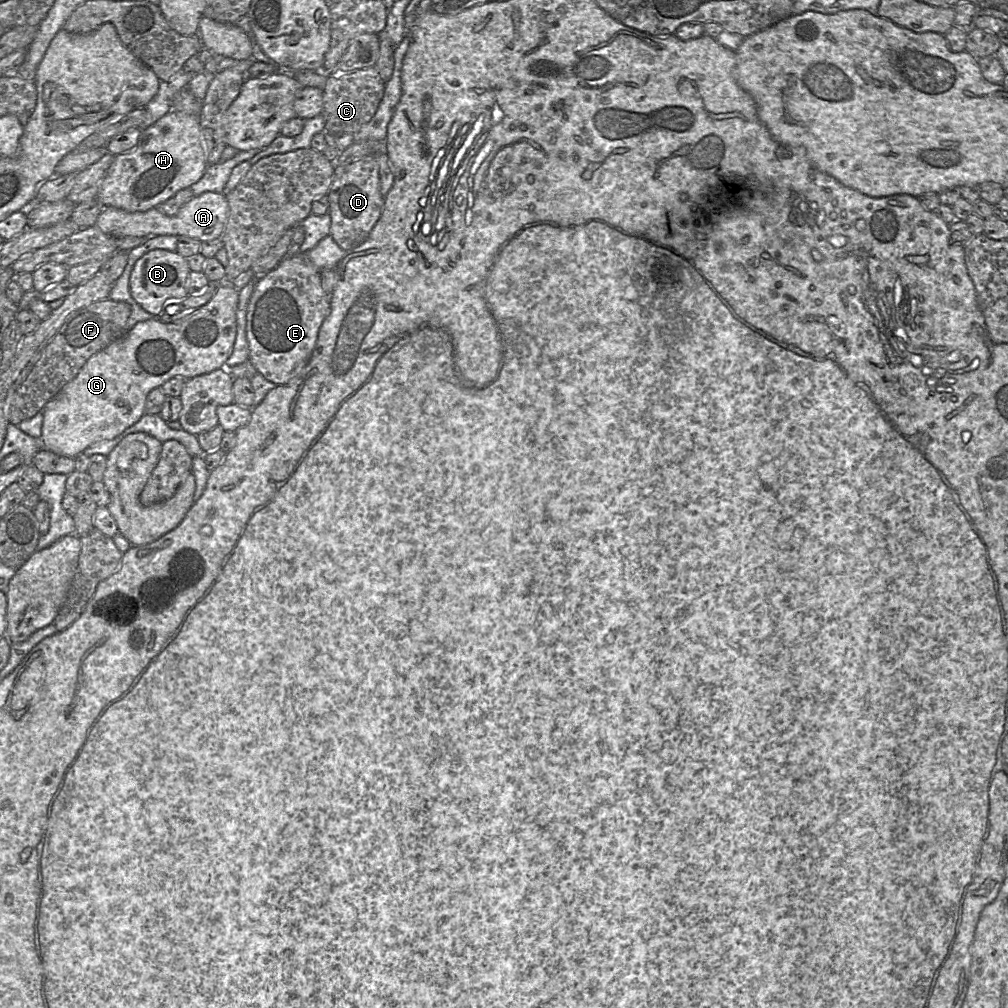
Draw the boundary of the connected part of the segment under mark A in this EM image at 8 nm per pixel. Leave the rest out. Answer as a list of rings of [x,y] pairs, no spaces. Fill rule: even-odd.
[[[203,192],[182,205],[175,215],[168,216],[157,207],[147,211],[128,212],[116,207],[104,207],[96,220],[96,226],[116,238],[126,236],[158,235],[188,236],[203,241],[222,238],[228,217],[228,200],[223,193]]]

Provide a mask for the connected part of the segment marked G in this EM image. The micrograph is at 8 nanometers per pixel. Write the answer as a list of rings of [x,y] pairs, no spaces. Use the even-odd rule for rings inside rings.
[[[227,282],[211,284],[217,285],[213,297],[186,318],[175,323],[164,323],[158,317],[138,322],[121,338],[92,355],[76,377],[43,407],[44,449],[74,458],[91,445],[111,440],[138,422],[145,413],[149,392],[170,378],[189,379],[225,367],[236,339],[239,290]]]

